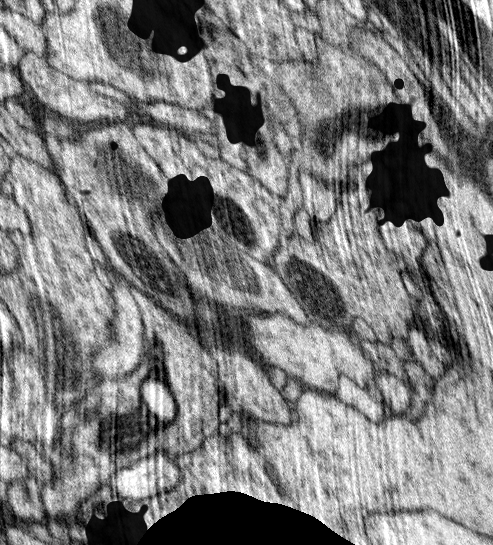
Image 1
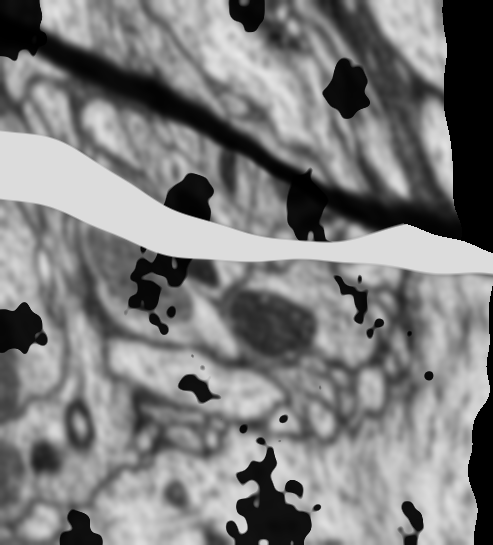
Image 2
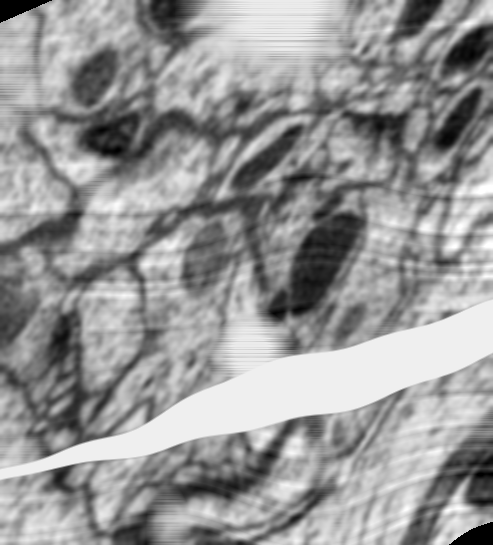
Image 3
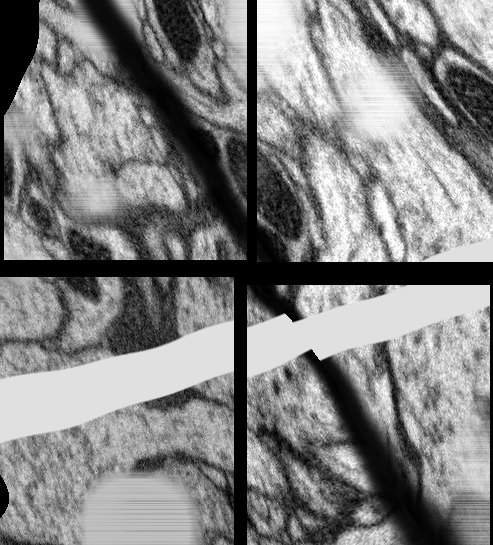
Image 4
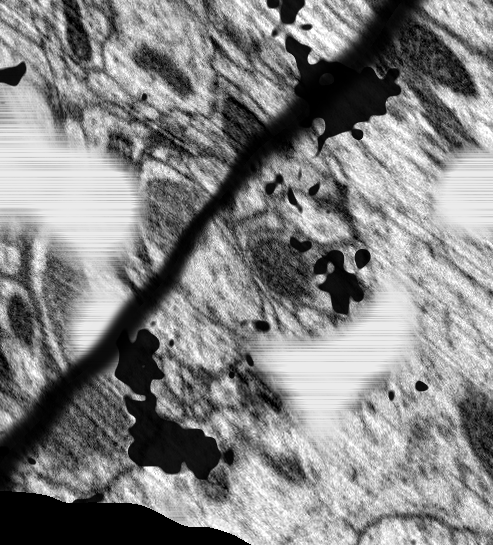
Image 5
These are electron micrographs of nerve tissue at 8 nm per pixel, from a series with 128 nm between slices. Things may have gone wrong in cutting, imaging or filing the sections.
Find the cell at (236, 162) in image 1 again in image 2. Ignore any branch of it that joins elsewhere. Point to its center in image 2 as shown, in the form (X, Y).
(187, 138)

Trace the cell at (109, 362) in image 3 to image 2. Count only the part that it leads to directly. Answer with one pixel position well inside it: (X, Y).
(169, 374)

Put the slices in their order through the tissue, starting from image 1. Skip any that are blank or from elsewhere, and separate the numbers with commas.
1, 2, 5, 3, 4

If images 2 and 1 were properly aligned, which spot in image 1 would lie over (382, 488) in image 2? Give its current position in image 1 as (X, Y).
(466, 445)

